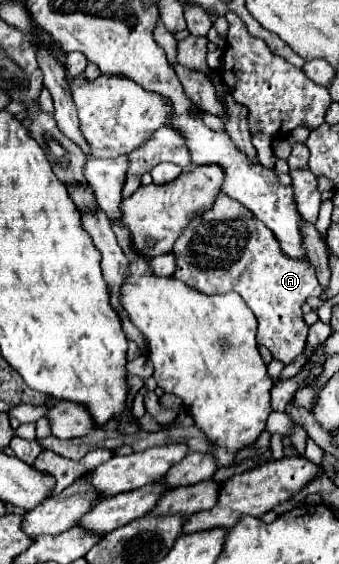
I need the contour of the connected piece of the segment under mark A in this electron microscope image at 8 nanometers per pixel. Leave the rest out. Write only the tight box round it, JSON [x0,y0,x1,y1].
[174,192,322,364]

